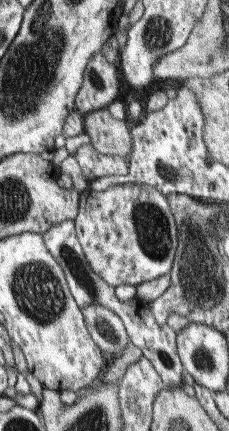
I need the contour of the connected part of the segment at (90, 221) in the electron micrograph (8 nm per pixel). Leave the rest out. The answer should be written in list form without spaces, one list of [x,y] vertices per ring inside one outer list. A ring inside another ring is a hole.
[[[126,183],[108,187],[102,192],[91,188],[80,192],[79,213],[74,219],[76,234],[90,268],[112,287],[122,284],[138,286],[171,272],[178,250],[178,229],[167,195],[142,183]]]

